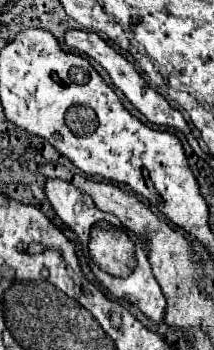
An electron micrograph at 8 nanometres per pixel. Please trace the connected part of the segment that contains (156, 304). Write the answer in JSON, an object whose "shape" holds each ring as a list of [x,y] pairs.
{"shape":[[[134,235],[134,243],[136,243],[136,259],[138,259],[138,265],[136,265],[134,273],[130,277],[126,277],[126,279],[100,275],[98,281],[114,297],[136,305],[150,321],[162,323],[164,315],[166,315],[164,293],[162,293],[158,281],[152,275],[152,267],[150,267],[150,261],[146,257],[144,243],[136,235]]]}

